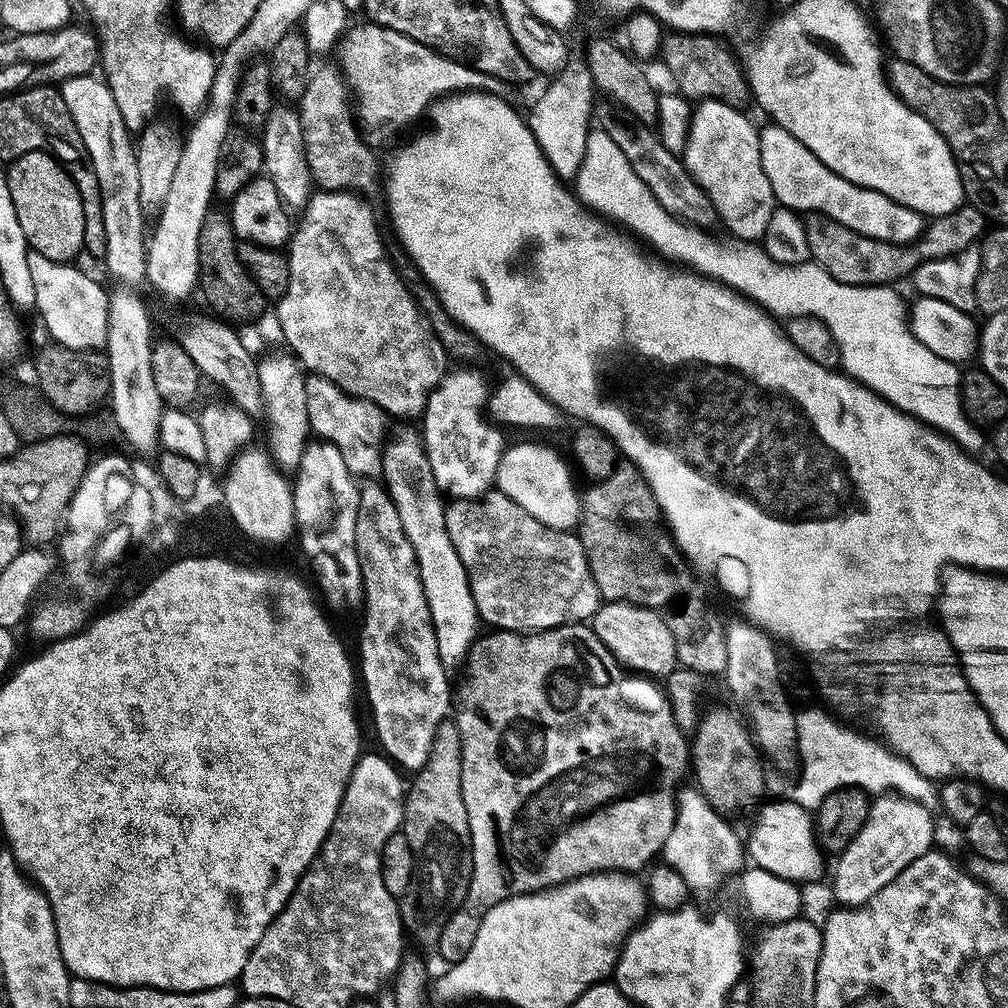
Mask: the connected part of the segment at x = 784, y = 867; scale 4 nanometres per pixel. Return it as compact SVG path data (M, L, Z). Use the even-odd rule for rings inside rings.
M794 800L768 805L760 814L758 823L755 824L749 840L746 840L746 854L749 861L757 868L774 874L795 884L810 884L820 881L826 870L826 859L823 849L820 847L819 839L815 832L815 821L809 809L797 804Z

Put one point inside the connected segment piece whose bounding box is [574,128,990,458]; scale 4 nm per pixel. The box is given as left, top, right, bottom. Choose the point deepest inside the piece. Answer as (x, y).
(869, 325)

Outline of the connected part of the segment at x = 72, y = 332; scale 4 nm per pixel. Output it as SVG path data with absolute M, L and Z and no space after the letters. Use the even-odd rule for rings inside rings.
M29 249L27 261L30 265L34 289L36 289L36 310L40 312L42 320L57 345L78 351L101 351L108 342L109 334L109 310L110 297L108 290L92 282L91 278L82 271L76 269L75 265L56 263L45 255Z

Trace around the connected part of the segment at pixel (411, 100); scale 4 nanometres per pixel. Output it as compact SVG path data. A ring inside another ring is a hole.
M365 23L365 28L356 28L347 33L338 44L339 63L342 65L344 79L348 81L355 99L364 107L364 120L370 127L379 124L393 124L396 128L404 128L421 118L438 100L446 96L454 96L462 92L491 92L494 96L504 96L506 86L498 78L490 78L478 70L469 68L467 64L441 55L432 48L398 34L398 30L383 28L382 25Z

